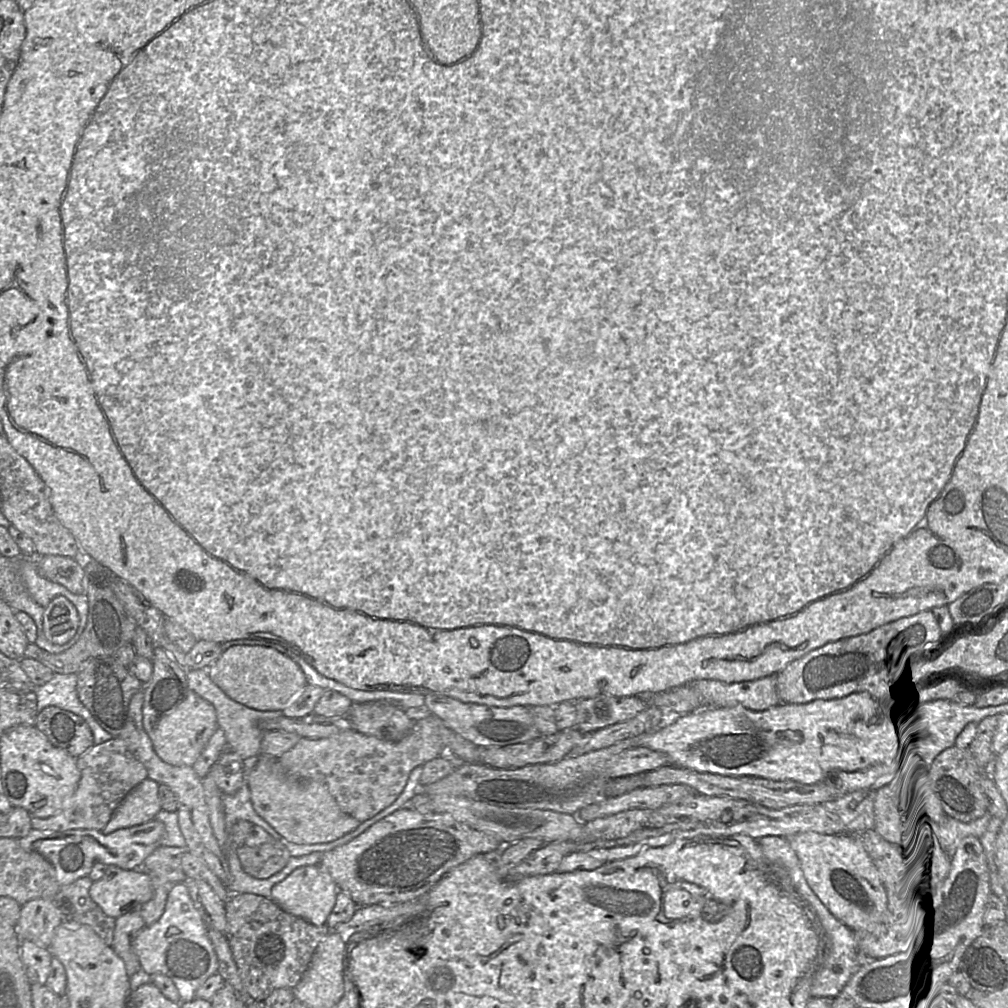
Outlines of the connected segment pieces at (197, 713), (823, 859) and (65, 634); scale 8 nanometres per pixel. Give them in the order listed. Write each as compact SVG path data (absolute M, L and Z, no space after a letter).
M155 647L152 662L152 677L144 684L143 728L164 762L173 766L193 766L214 731L219 728L215 709L189 689L187 669L181 667L165 649Z
M805 831L787 838L796 852L808 885L834 917L854 931L867 931L868 927L874 927L884 921L887 893L873 860L857 837L852 834Z
M56 596L45 607L43 631L48 641L63 645L70 641L79 626L76 607L64 596Z

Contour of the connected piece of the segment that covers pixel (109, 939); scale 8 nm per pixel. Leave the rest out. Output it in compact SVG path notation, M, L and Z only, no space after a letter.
M88 876L79 878L73 883L63 886L54 898L62 922L76 922L88 925L107 946L112 946L116 919L107 916L89 895L93 881Z

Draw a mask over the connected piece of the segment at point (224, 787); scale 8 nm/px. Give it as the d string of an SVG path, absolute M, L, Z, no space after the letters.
M226 749L212 765L209 774L224 794L234 794L244 783L243 759Z

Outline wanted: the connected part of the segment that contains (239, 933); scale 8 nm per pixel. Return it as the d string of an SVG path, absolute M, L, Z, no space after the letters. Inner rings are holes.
M231 894L225 902L226 937L249 1001L262 1002L274 990L293 989L307 970L318 944L330 932L326 925L315 926L281 909L271 899L256 894Z

